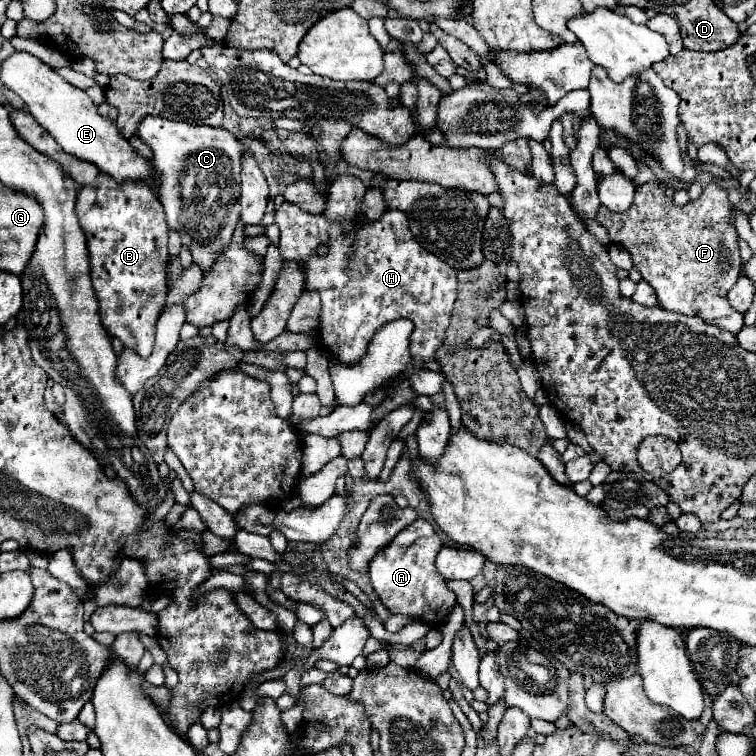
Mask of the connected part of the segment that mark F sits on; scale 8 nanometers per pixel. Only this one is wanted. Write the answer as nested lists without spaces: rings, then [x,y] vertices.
[[[649,182],[641,184],[635,190],[635,200],[633,206],[627,212],[609,212],[609,216],[603,212],[603,208],[597,214],[597,220],[605,226],[609,232],[609,240],[613,244],[623,246],[631,260],[633,268],[637,268],[647,284],[657,294],[659,306],[669,310],[669,312],[679,312],[685,316],[699,316],[705,324],[719,326],[723,330],[729,330],[737,334],[737,330],[743,328],[743,316],[737,314],[727,300],[727,292],[736,283],[739,278],[739,268],[741,268],[741,258],[739,258],[739,238],[731,220],[731,202],[727,190],[711,182],[703,188],[703,194],[697,200],[691,200],[685,206],[677,206],[671,198],[665,196],[665,184]]]

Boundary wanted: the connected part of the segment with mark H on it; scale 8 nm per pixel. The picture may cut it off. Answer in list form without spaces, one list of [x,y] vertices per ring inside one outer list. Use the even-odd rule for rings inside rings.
[[[283,202],[283,206],[275,212],[275,224],[281,228],[281,242],[279,252],[283,260],[297,260],[303,264],[307,274],[307,290],[317,290],[321,294],[321,326],[317,338],[321,340],[321,350],[325,354],[341,360],[343,364],[355,364],[367,350],[369,340],[373,338],[375,330],[379,330],[383,324],[409,318],[415,324],[415,330],[411,334],[411,358],[417,368],[421,368],[421,362],[431,360],[435,356],[435,350],[441,348],[445,330],[449,326],[451,310],[457,296],[457,272],[441,262],[437,256],[427,252],[409,232],[407,228],[407,216],[399,210],[385,210],[381,220],[367,224],[367,222],[329,222],[323,214],[313,216],[301,210],[299,206],[293,206],[289,202]],[[325,244],[329,246],[327,256],[317,256],[315,250]]]

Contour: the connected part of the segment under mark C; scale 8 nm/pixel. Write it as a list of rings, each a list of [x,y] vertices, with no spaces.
[[[145,118],[139,124],[137,136],[153,148],[151,164],[159,170],[157,194],[165,208],[167,224],[183,238],[183,246],[191,248],[193,262],[207,272],[217,254],[231,242],[235,226],[239,222],[237,200],[225,204],[223,200],[197,200],[197,198],[239,198],[239,174],[243,146],[225,128],[195,126],[185,122],[173,122],[167,118]]]

